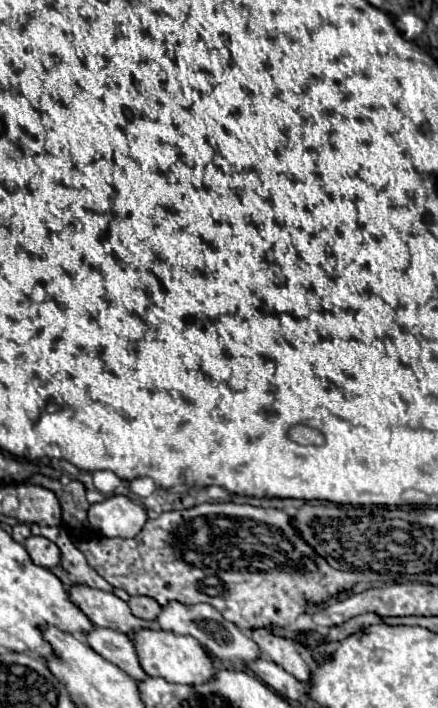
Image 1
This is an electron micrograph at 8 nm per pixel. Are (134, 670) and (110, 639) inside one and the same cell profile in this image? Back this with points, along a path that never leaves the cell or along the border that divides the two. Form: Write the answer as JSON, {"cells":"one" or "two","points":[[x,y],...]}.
{"cells":"one","points":[[127,649]]}

